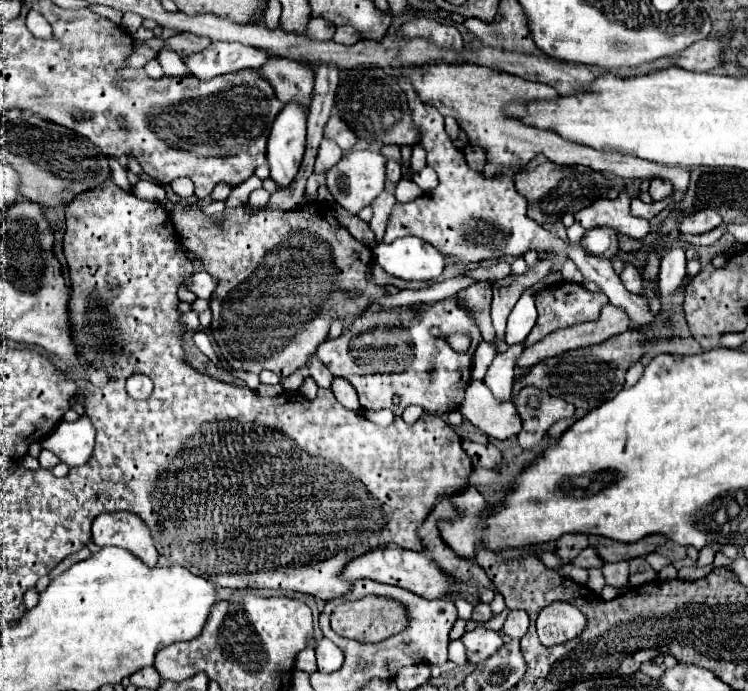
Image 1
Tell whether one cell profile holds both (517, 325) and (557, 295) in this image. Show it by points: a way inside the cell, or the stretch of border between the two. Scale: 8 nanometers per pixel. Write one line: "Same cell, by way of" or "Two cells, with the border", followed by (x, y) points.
Two cells, with the border (525, 341), (527, 341), (527, 337), (529, 337), (529, 333), (532, 331), (538, 317), (537, 299), (547, 289), (563, 281)

